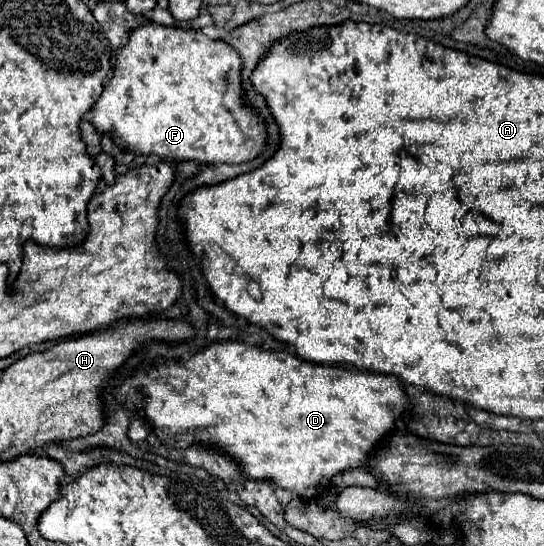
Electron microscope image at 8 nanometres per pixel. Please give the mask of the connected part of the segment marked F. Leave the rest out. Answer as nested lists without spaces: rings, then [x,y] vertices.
[[[148,23],[132,31],[128,45],[116,51],[114,77],[92,109],[92,123],[98,133],[110,135],[120,147],[126,147],[136,155],[230,165],[252,161],[266,151],[268,131],[256,109],[246,103],[240,71],[242,57],[228,43],[214,41],[202,31]]]

